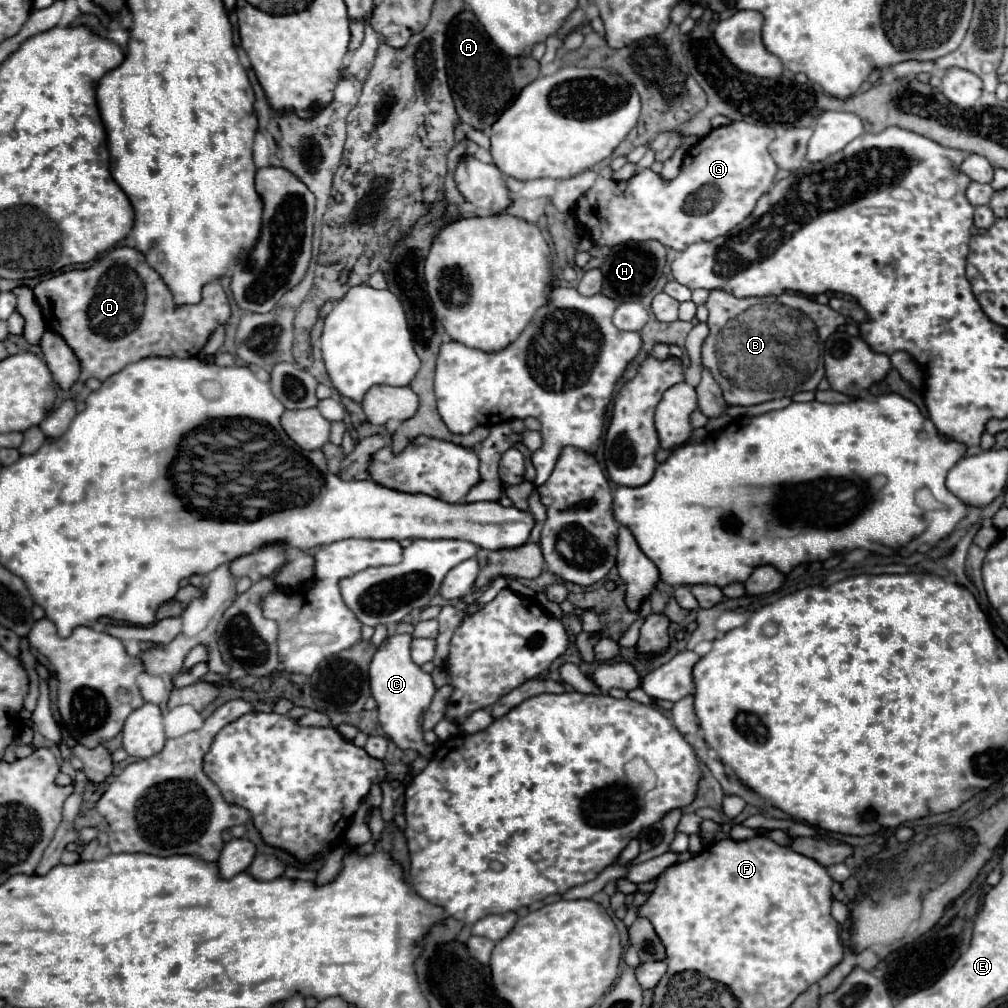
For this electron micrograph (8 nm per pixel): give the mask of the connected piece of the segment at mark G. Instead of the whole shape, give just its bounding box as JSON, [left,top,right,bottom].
[570,122,778,250]

